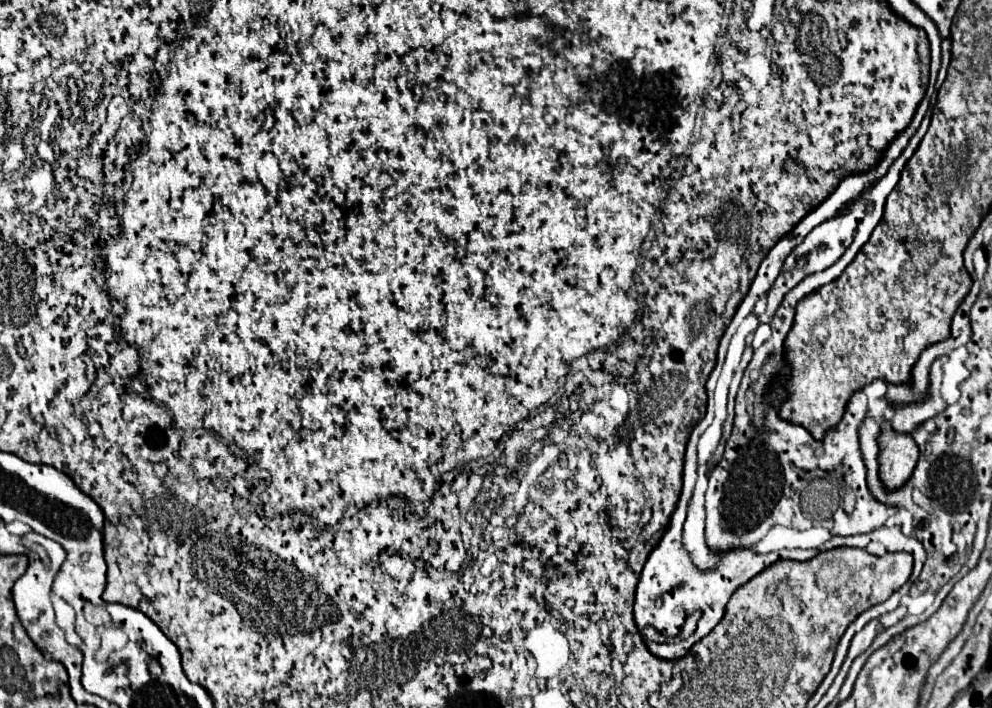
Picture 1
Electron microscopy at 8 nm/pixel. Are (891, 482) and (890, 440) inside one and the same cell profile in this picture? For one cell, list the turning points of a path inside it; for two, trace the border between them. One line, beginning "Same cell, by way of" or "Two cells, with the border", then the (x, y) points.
Same cell, by way of (897, 477)

